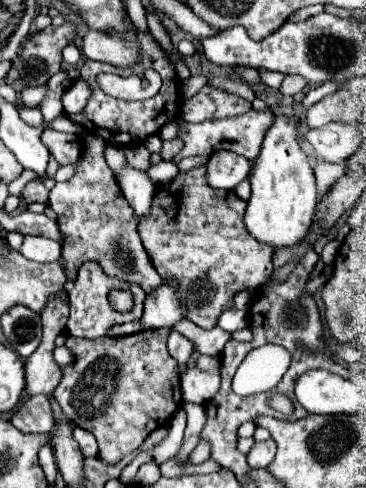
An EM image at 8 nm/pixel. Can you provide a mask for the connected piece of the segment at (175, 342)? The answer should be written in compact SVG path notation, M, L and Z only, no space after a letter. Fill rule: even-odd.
M170 332L168 352L170 352L170 356L172 356L178 364L186 366L186 362L188 362L190 356L192 356L192 350L194 350L194 346L192 346L192 342L190 342L188 338L184 338L184 336L178 334L178 332Z

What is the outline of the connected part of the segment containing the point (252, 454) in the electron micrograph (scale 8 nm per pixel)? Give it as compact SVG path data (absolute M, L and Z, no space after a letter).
M274 440L256 442L256 444L250 448L250 452L246 454L248 466L250 466L250 468L266 468L266 464L270 464L270 460L274 460L274 452L276 452Z

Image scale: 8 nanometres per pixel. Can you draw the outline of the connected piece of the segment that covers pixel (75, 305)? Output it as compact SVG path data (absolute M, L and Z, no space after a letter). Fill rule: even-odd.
M94 262L82 264L80 276L78 276L78 280L76 280L74 288L72 288L72 314L70 314L70 318L68 318L68 334L78 336L78 338L100 338L100 336L104 336L106 330L108 330L110 326L114 326L114 324L124 324L124 322L138 320L138 318L142 316L142 308L144 308L146 294L142 292L142 288L138 288L136 284L134 284L134 288L132 288L132 286L124 288L124 286L126 286L126 282L120 282L120 280L116 280L116 278L106 276L106 274L102 272L102 268L98 268L98 264L94 264ZM112 288L114 288L114 290L116 290L116 288L122 288L122 290L126 290L126 292L132 294L132 298L134 298L134 308L132 308L130 312L124 312L124 314L122 314L122 312L112 310L112 304L110 304L110 300L108 300L108 294L112 292Z

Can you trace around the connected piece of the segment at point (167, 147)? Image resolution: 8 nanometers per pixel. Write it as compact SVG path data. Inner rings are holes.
M178 138L168 140L168 142L162 144L162 152L160 152L160 154L162 154L164 160L172 160L172 158L182 150L182 146L184 146L184 144L182 144L182 140L178 140Z

